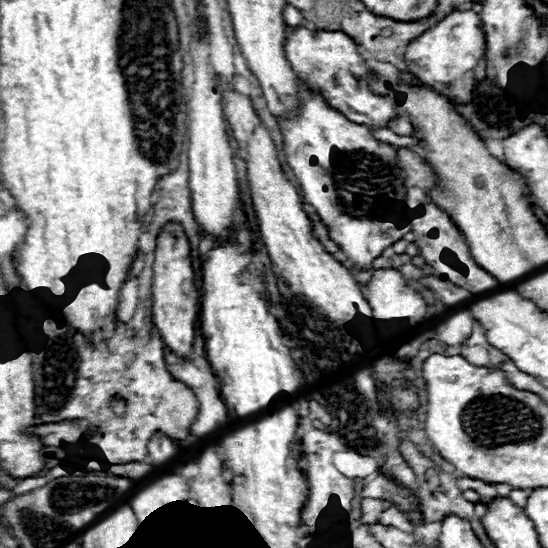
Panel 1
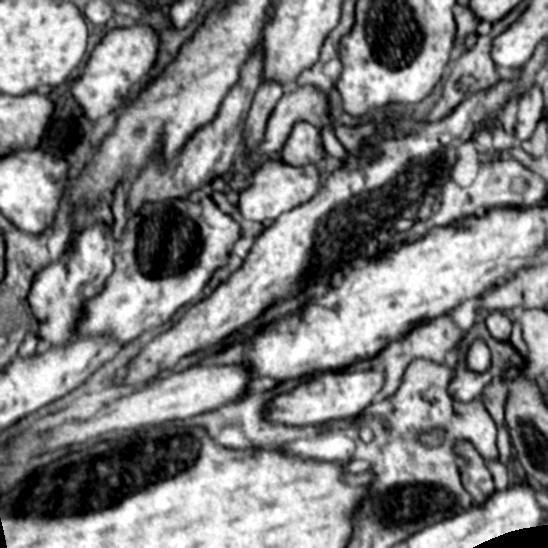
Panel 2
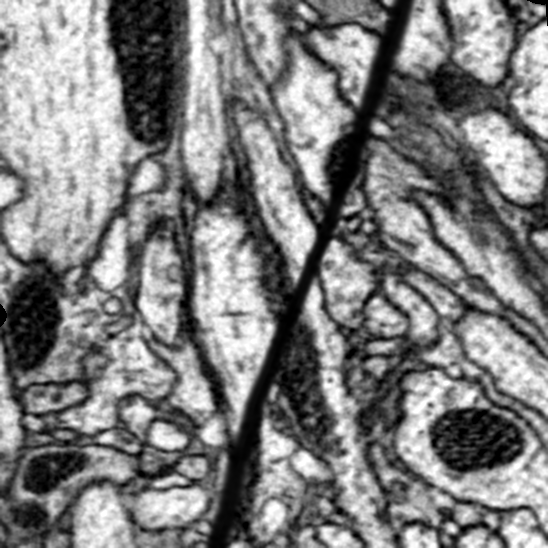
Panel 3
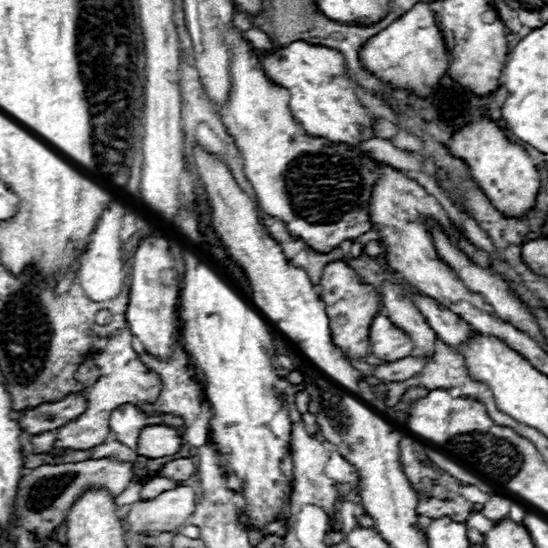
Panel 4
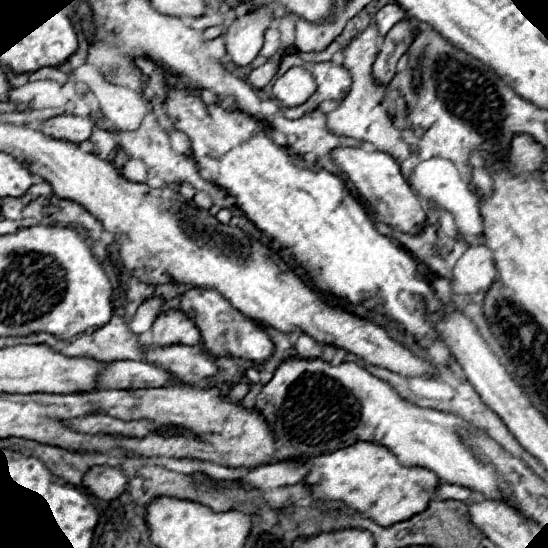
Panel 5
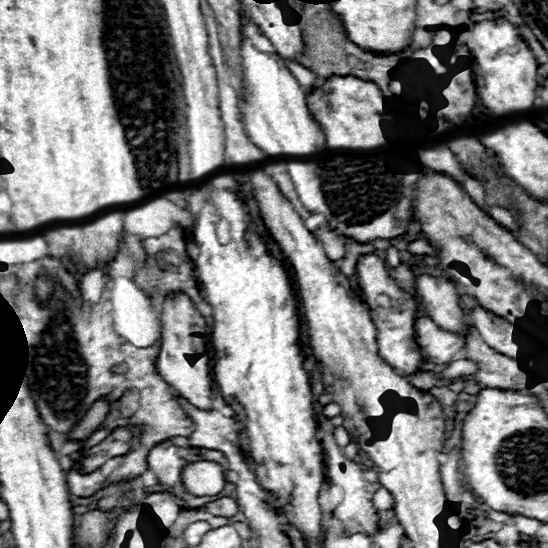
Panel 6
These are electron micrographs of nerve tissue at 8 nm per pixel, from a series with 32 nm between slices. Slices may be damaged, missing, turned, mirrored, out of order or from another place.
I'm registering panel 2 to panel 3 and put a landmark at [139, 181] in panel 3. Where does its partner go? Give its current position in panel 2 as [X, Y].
[239, 445]

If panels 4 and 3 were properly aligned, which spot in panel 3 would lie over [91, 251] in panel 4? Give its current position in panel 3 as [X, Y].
[101, 243]

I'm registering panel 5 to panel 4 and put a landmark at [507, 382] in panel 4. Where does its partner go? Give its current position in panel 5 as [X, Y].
[55, 368]

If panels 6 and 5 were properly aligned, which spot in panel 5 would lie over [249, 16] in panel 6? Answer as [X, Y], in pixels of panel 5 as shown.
[523, 510]

